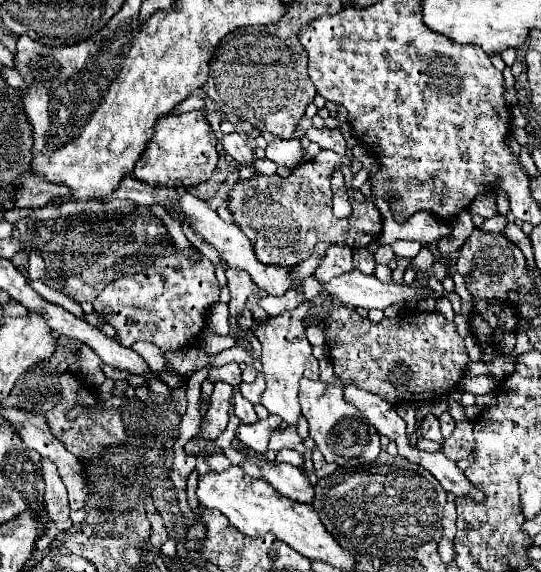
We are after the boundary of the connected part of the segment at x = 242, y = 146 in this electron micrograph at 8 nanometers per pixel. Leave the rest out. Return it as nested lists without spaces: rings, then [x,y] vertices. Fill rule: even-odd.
[[[233,132],[233,134],[225,134],[219,144],[223,146],[225,154],[233,156],[241,166],[249,166],[249,168],[255,168],[255,152],[243,142],[243,138]]]

